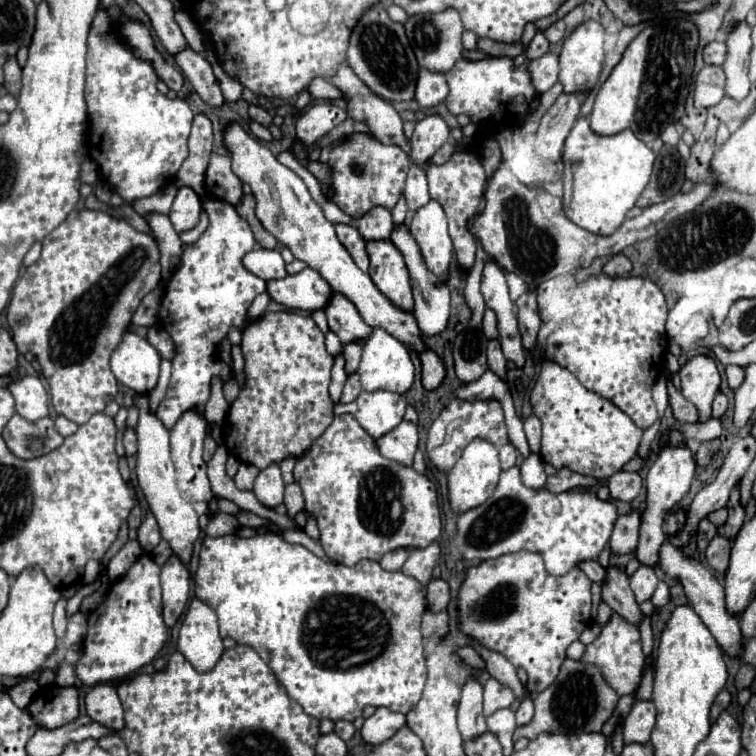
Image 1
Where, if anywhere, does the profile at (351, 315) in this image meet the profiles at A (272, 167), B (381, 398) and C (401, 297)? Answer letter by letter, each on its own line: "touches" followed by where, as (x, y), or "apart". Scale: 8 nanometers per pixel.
A: touches (355, 307)
B: apart
C: apart

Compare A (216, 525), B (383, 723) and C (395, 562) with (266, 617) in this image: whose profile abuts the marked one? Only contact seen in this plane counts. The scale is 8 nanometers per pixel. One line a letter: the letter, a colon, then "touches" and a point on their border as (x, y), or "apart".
A: touches (221, 534)
B: touches (390, 710)
C: touches (387, 570)

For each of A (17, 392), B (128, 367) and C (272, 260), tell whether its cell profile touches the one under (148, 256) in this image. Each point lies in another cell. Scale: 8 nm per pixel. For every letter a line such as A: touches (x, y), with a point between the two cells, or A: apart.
A: touches (48, 391)
B: touches (111, 355)
C: apart

